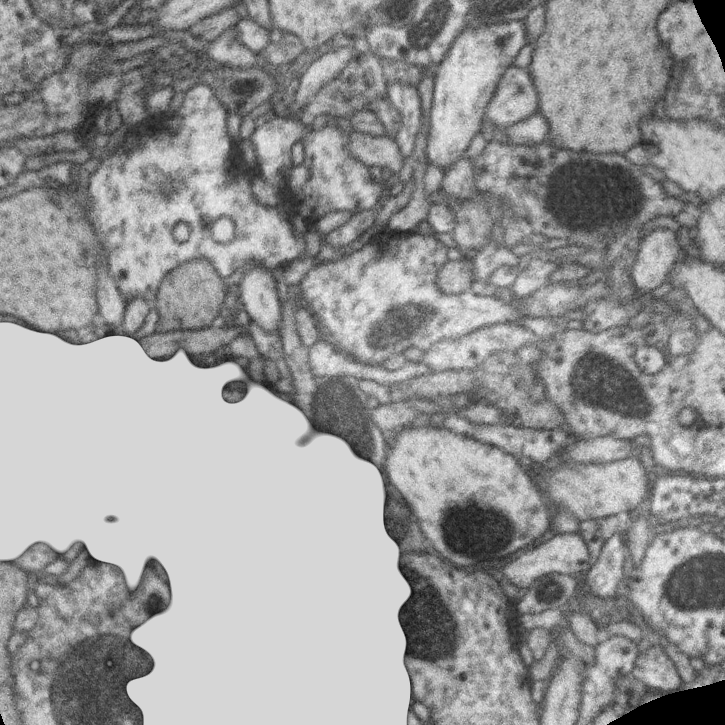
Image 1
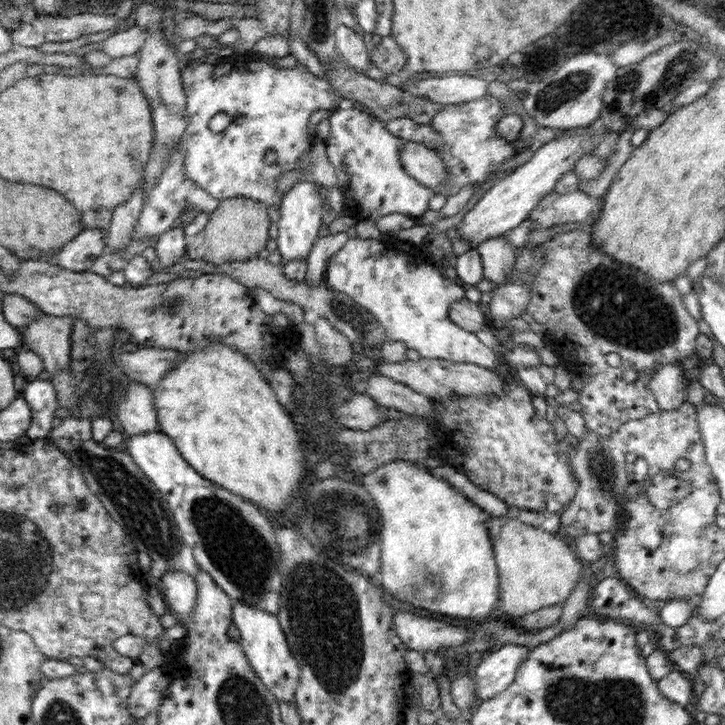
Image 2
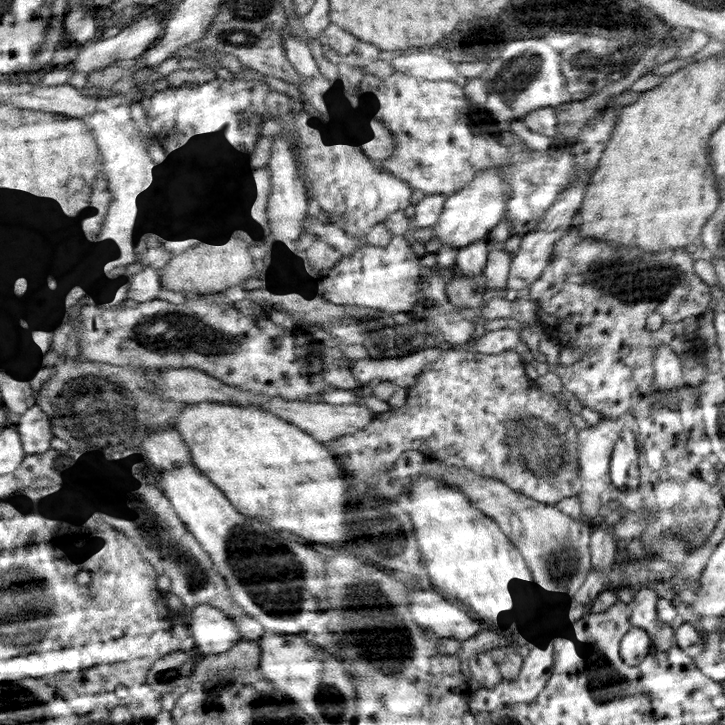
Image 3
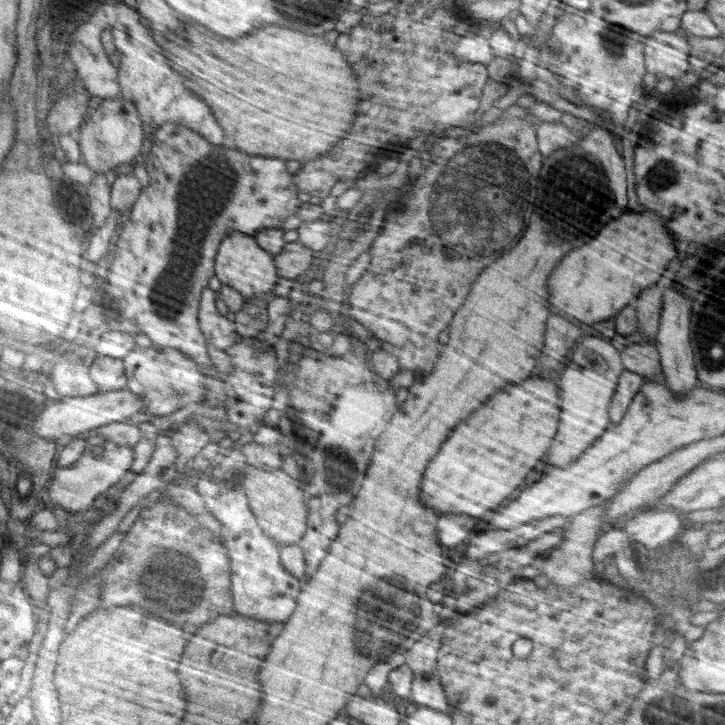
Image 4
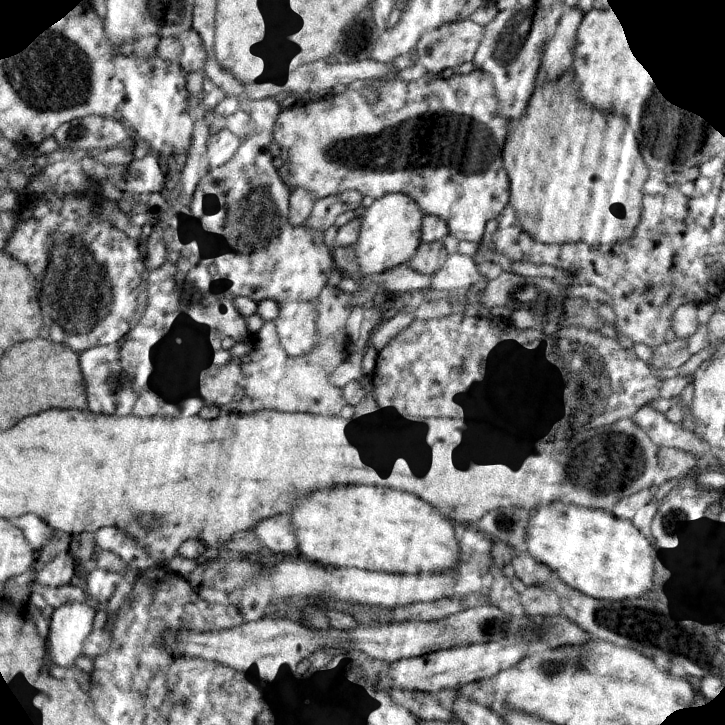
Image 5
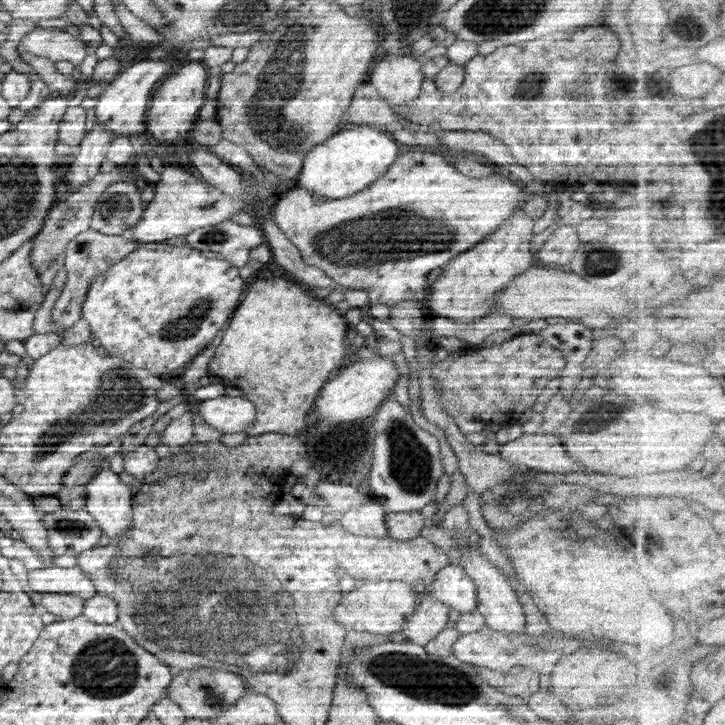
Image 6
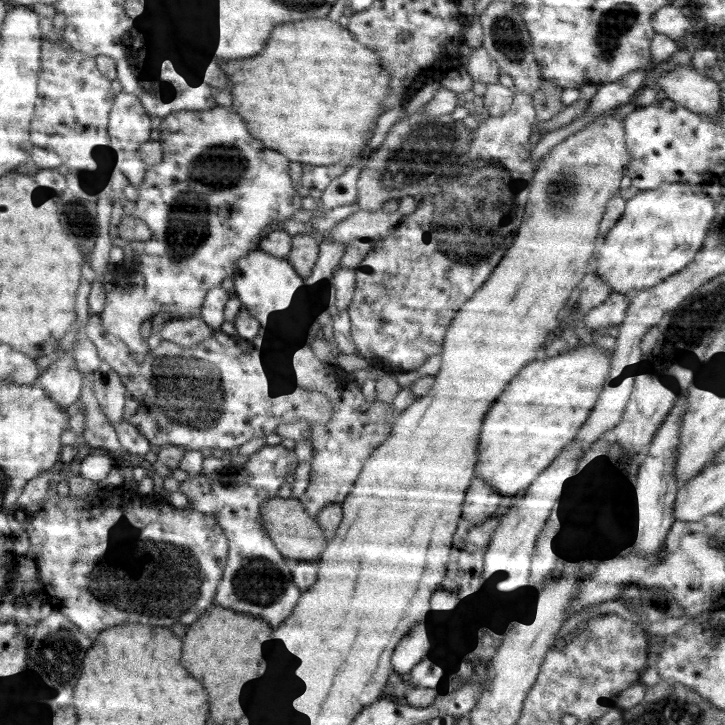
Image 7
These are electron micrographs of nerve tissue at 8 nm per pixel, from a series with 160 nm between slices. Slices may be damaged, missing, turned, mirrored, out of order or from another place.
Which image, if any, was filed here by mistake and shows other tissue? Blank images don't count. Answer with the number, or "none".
6

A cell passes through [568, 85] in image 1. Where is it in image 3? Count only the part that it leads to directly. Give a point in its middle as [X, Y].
[655, 189]

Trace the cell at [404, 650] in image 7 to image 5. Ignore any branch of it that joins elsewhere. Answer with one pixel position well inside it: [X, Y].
[113, 540]

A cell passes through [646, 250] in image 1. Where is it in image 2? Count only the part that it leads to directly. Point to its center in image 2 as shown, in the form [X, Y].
[668, 387]

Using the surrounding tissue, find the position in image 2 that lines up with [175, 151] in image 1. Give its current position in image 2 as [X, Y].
[270, 83]

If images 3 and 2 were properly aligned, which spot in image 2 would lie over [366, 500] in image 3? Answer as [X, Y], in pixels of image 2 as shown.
[343, 497]

